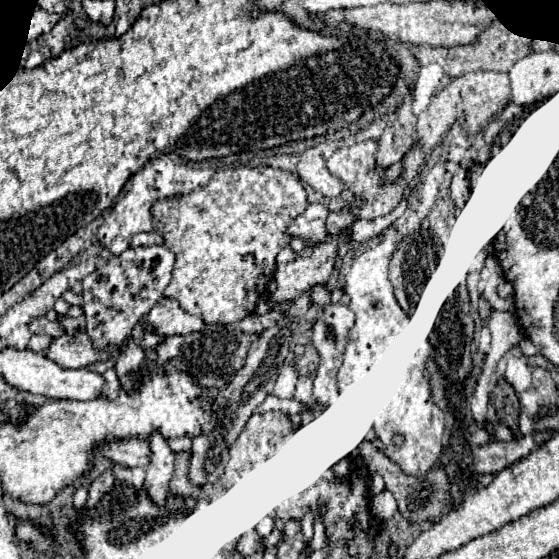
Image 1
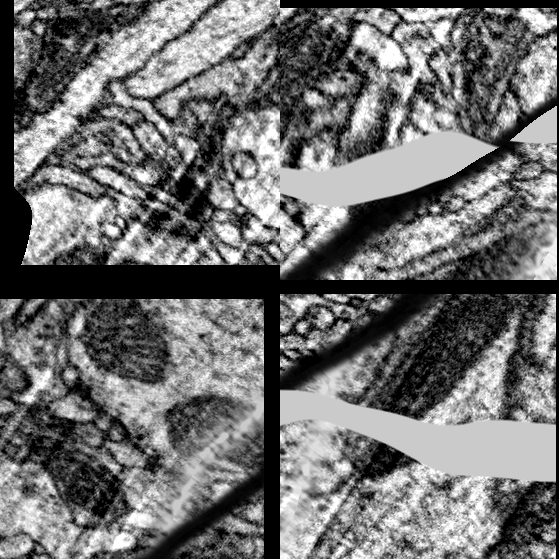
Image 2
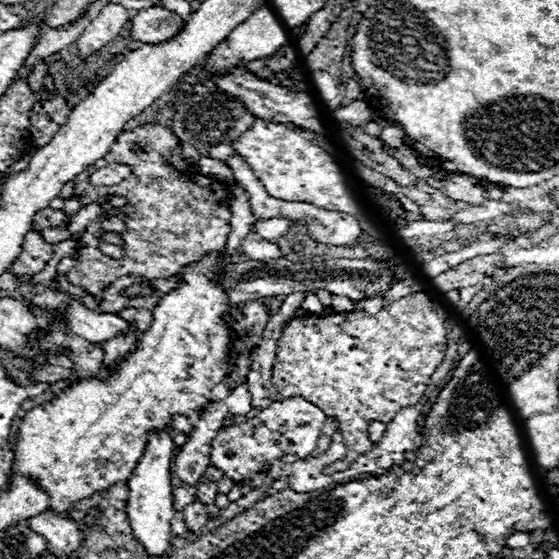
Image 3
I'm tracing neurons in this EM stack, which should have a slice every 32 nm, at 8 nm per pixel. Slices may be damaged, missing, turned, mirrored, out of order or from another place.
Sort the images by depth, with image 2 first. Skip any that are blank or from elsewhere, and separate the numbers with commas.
2, 1, 3

